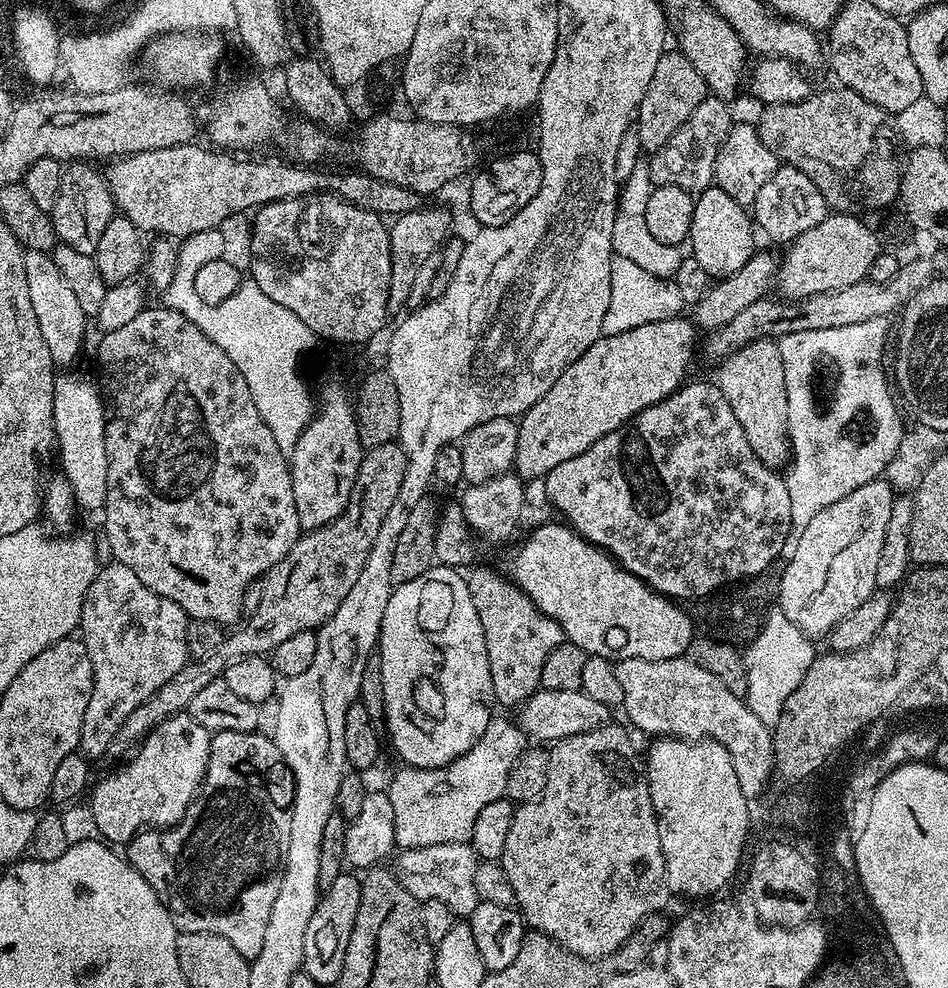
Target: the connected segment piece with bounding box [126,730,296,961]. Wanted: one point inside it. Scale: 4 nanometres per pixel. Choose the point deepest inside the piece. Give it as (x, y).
(218, 870)

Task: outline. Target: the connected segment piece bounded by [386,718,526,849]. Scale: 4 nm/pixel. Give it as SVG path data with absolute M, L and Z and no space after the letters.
M494 718L486 734L454 762L441 768L405 767L386 785L390 806L394 806L394 834L401 849L438 846L446 842L471 841L474 822L490 802L508 791L514 762L524 753L526 737L519 723Z

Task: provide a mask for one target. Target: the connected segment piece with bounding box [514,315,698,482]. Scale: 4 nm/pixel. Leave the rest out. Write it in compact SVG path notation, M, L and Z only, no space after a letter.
M683 315L672 316L669 320L646 322L646 326L634 326L634 330L626 330L613 336L600 335L589 348L582 353L566 370L562 370L562 378L530 406L523 416L519 417L518 450L514 465L515 475L525 482L543 481L545 476L562 462L570 462L570 458L578 458L598 438L618 430L629 420L633 420L642 409L662 402L670 394L674 394L689 379L688 367L692 364L692 355L698 352L698 329L691 319Z

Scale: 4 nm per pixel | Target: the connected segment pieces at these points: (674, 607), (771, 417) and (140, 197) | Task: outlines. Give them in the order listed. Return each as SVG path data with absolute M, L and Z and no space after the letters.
M560 524L542 525L517 550L512 560L510 579L531 598L538 610L542 610L542 614L554 618L554 622L562 626L565 641L581 647L588 656L605 656L613 662L626 658L669 660L675 656L684 656L694 635L691 615L687 611L683 612L679 603L661 596L643 580L621 568L596 545L588 543L579 532Z
M775 339L750 342L742 350L730 354L730 358L721 360L718 371L715 383L720 385L726 402L730 402L730 410L734 410L734 418L738 418L746 434L750 450L762 458L766 467L783 469L792 454L792 439L788 437L786 374L779 343Z
M199 143L166 146L166 150L146 150L142 154L119 157L103 169L102 175L108 182L108 189L119 211L139 228L141 233L159 234L169 238L183 238L198 234L202 230L220 228L223 220L231 218L235 212L255 210L261 204L275 200L297 200L300 196L316 196L319 192L329 192L332 196L341 196L346 202L362 210L379 212L388 218L397 218L422 207L422 197L406 186L394 186L394 182L379 180L369 176L363 170L356 172L319 172L316 166L303 163L283 164L280 160L235 160L235 155L211 147L199 148Z

